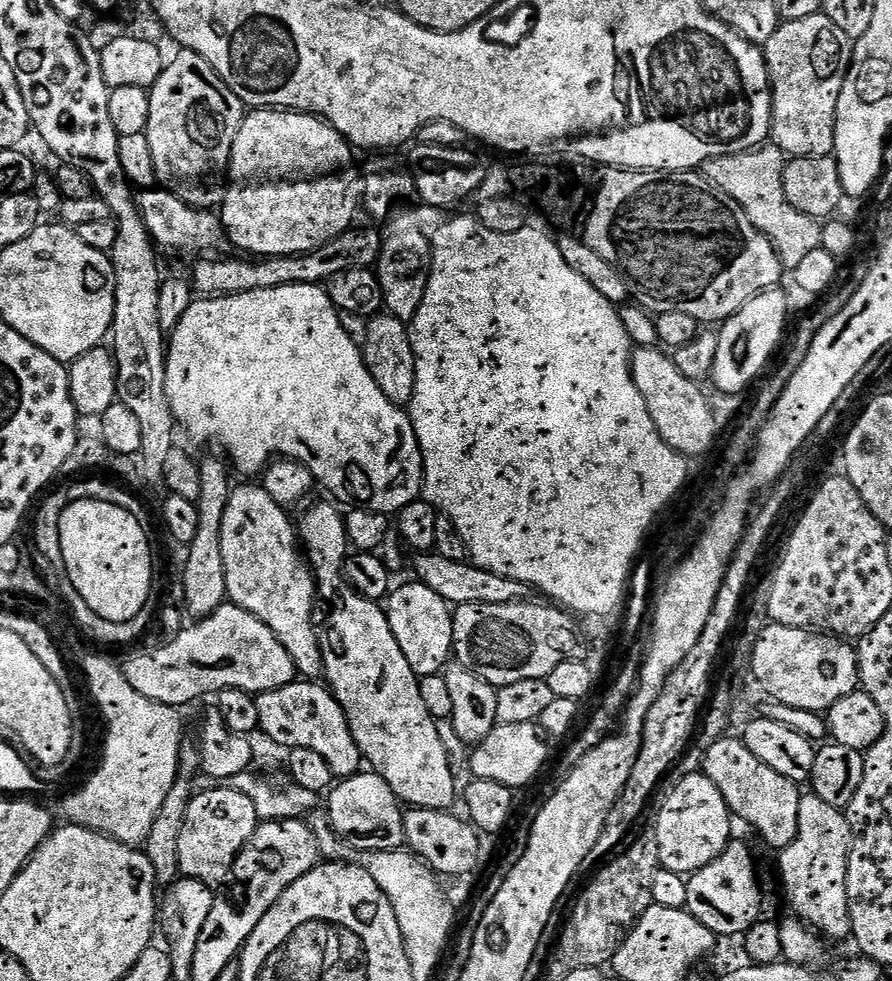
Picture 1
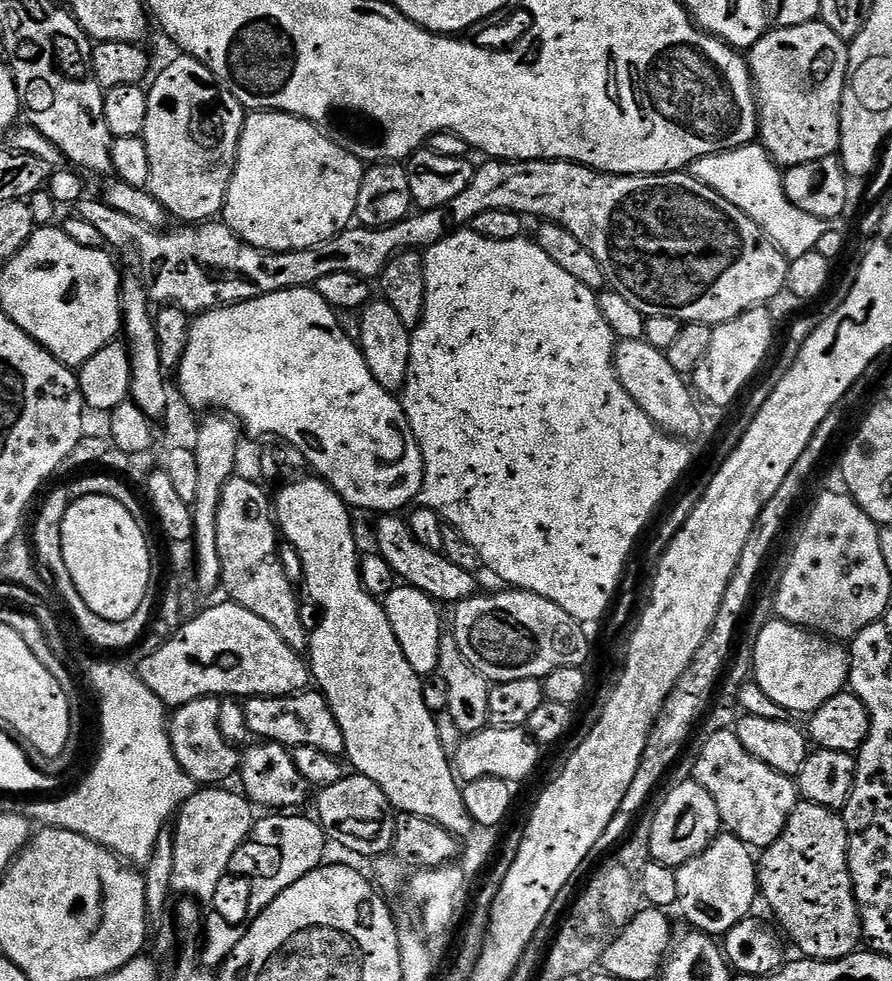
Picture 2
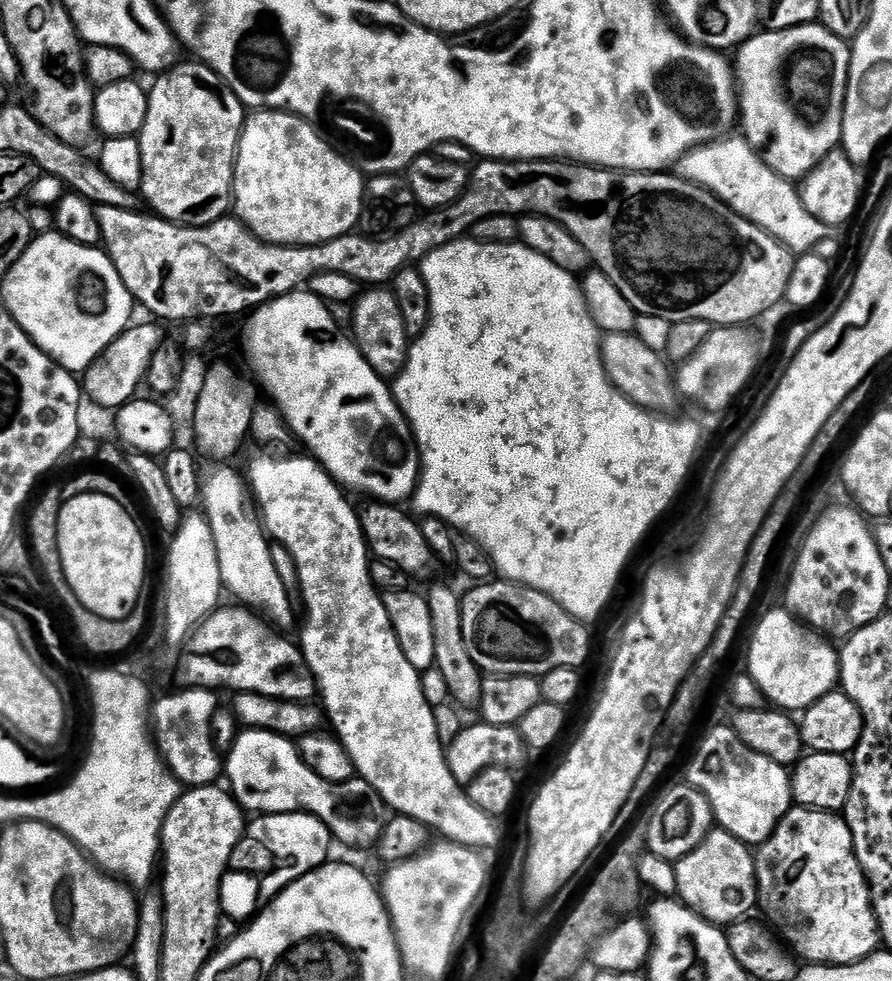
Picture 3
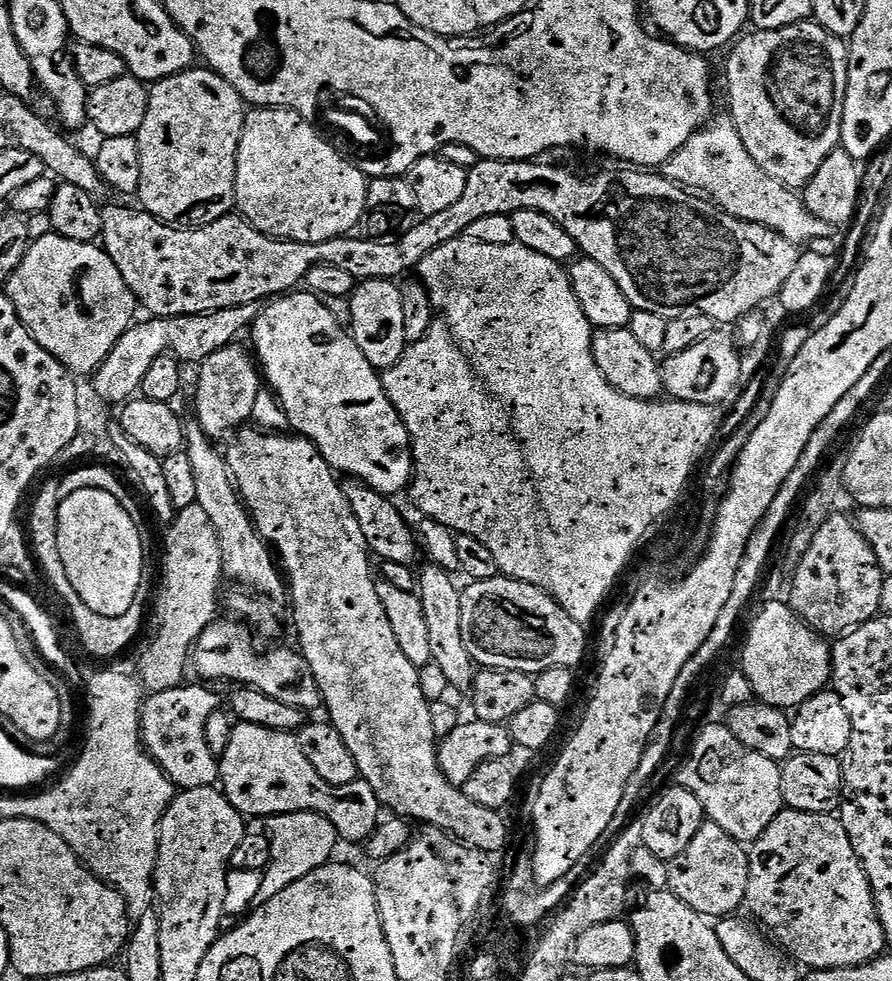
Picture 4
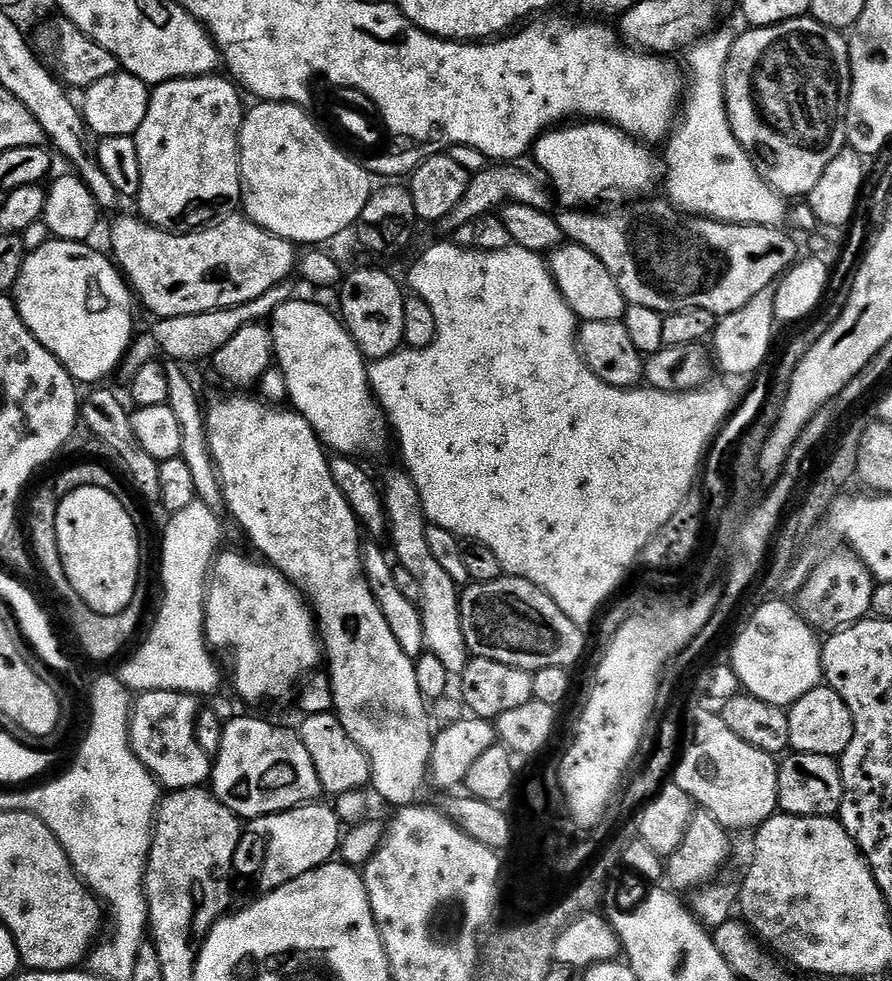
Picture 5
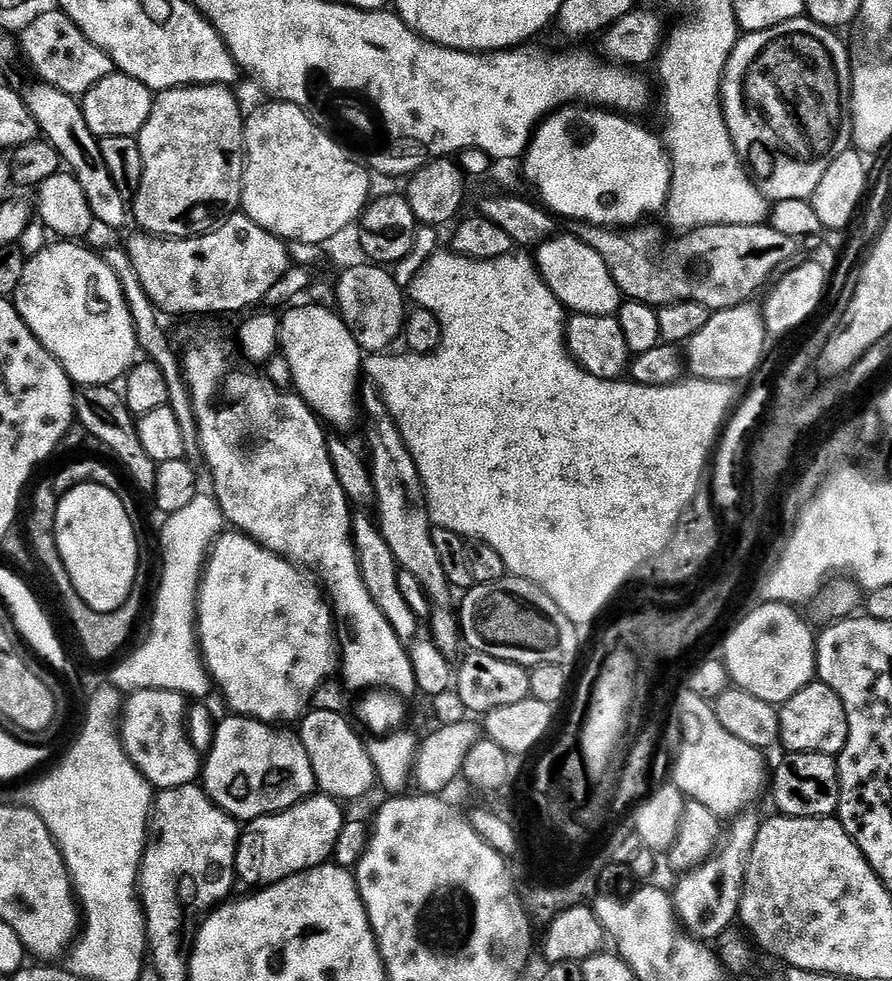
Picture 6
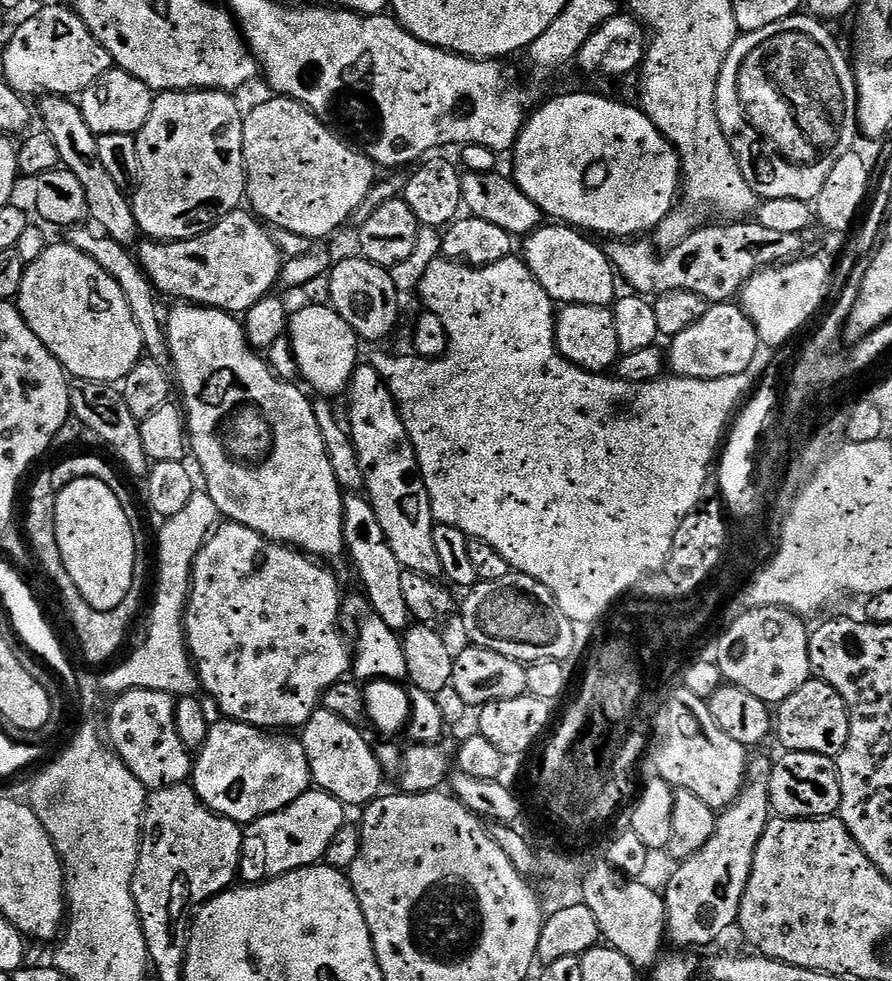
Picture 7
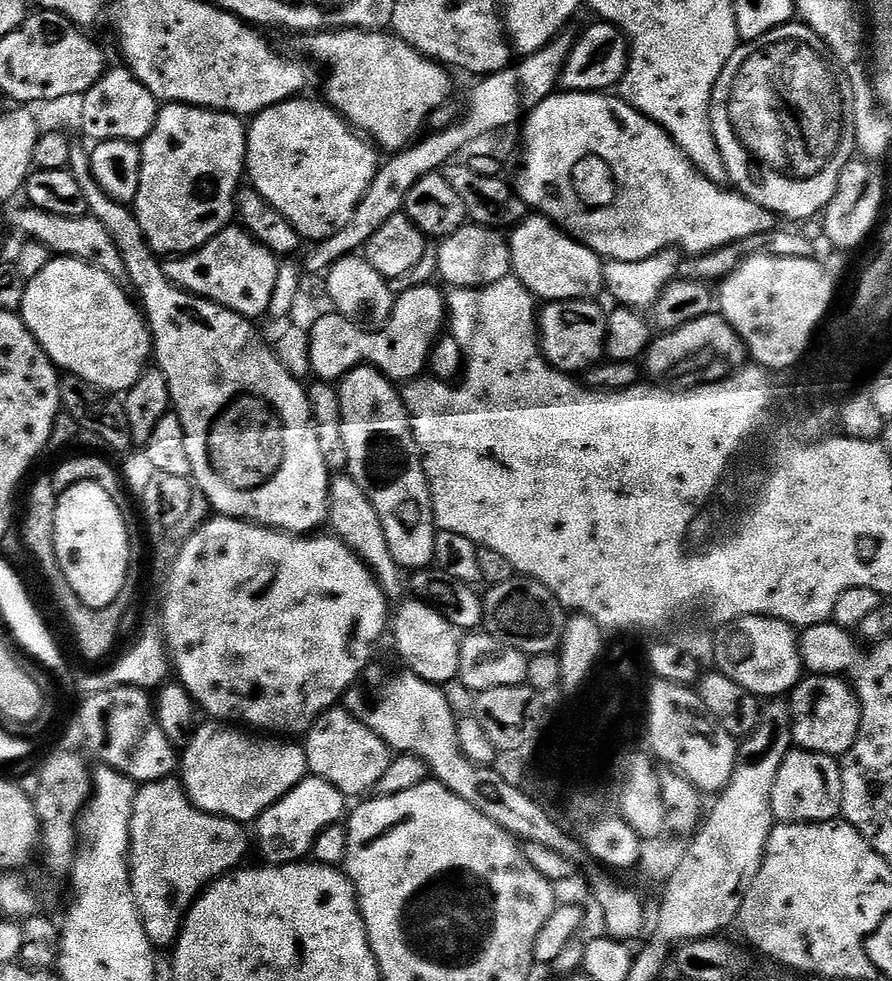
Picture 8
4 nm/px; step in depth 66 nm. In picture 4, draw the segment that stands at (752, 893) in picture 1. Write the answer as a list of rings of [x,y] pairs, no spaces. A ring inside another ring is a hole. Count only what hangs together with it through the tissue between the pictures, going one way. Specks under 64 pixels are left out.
[[[706,822],[694,834],[694,842],[668,861],[668,888],[686,906],[705,918],[725,918],[739,913],[748,898],[748,852],[722,826]]]

